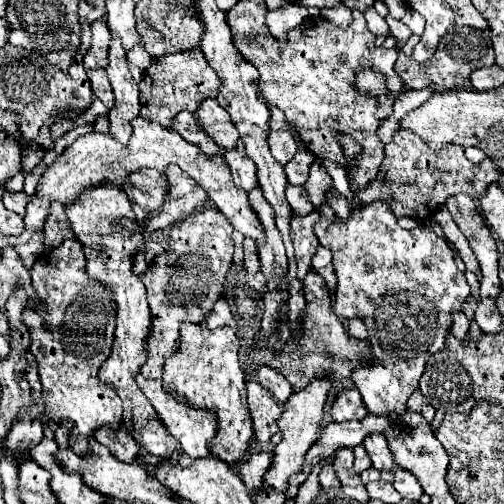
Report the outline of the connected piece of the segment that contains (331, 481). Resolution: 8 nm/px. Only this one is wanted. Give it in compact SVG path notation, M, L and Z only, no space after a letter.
M325 462L325 464L323 464L321 474L319 474L319 482L321 482L321 488L339 488L339 486L341 486L331 462Z

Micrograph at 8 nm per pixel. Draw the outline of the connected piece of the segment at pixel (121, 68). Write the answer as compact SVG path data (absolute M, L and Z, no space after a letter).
M111 36L109 66L105 70L107 70L109 82L115 92L115 106L109 110L109 120L111 120L109 132L119 142L127 144L127 140L131 138L131 122L129 120L139 116L141 104L139 104L139 86L127 68L123 44L115 36Z

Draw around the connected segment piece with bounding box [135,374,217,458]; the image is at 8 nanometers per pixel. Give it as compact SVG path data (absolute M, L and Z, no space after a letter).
M137 374L137 376L135 376L135 382L137 382L137 386L141 388L141 392L147 396L147 400L153 404L153 408L155 408L155 412L157 412L161 424L165 426L165 430L167 430L173 438L177 438L177 442L181 444L181 448L183 448L185 454L189 454L191 458L205 458L205 456L211 454L207 446L209 446L209 442L213 440L215 430L217 430L217 424L215 424L217 418L215 418L213 412L189 408L187 404L177 402L173 396L167 396L167 394L163 392L161 380L147 380L145 376Z

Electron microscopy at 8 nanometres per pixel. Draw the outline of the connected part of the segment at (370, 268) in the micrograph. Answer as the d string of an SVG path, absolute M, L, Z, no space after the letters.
M375 200L369 206L351 212L347 222L335 222L335 212L321 204L319 208L321 222L313 226L313 232L321 246L327 246L335 254L335 298L333 312L343 318L359 318L367 326L369 346L371 346L371 364L359 366L353 370L355 388L361 392L361 398L371 414L377 416L395 416L405 412L407 398L417 388L417 382L425 370L427 360L445 348L447 332L453 324L453 314L463 312L463 304L473 296L463 272L457 270L453 254L447 242L437 236L431 228L417 226L413 230L403 230L397 224L397 218L389 210L389 204L383 200Z

